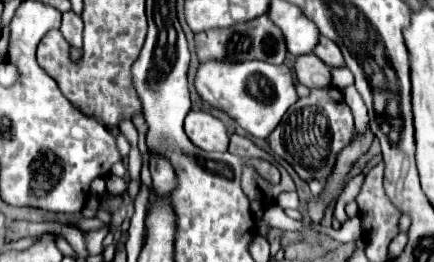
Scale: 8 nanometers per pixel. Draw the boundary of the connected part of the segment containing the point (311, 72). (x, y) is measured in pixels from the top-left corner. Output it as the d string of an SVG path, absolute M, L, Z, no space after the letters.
M315 54L299 56L295 62L295 74L299 82L309 88L325 88L331 84L331 68Z

